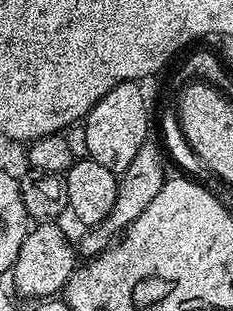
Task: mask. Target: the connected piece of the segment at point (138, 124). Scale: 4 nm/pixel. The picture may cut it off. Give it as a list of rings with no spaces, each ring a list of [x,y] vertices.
[[[138,82],[118,83],[116,87],[109,89],[109,93],[105,93],[105,97],[101,97],[101,101],[97,101],[97,105],[93,105],[93,109],[87,114],[87,118],[82,124],[82,127],[84,126],[83,143],[87,146],[86,154],[104,169],[116,173],[129,169],[133,157],[137,157],[137,149],[141,149],[141,145],[148,142],[147,130],[150,129],[151,123],[147,120],[147,99],[139,87],[142,86]]]

